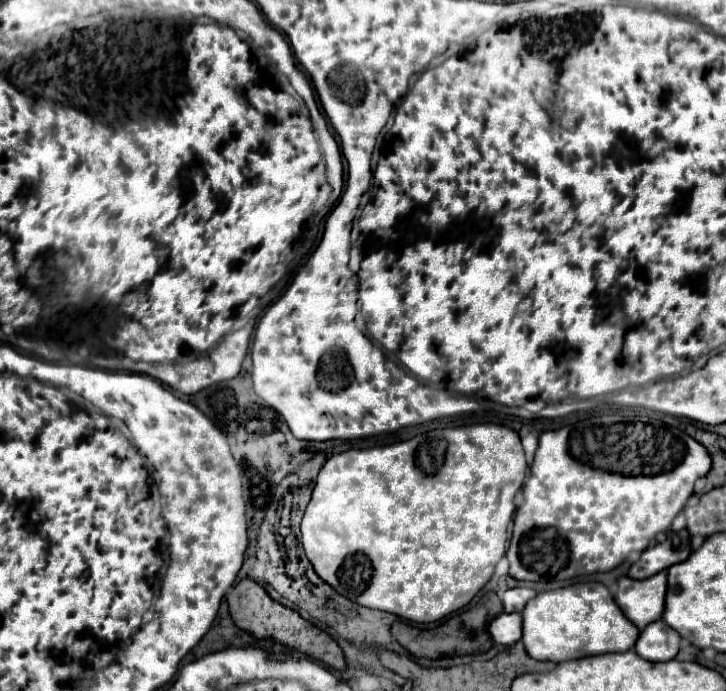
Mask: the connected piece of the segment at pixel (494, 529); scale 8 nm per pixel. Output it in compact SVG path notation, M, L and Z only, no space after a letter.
M472 424L472 426L460 426L460 428L444 428L444 430L436 430L436 434L416 436L412 440L390 444L390 446L348 450L348 452L332 456L318 474L312 500L302 518L302 546L316 574L326 584L330 584L336 592L354 600L356 604L362 604L374 610L384 610L410 622L420 622L420 624L438 622L446 618L448 614L464 608L492 578L494 566L506 552L506 533L513 525L514 497L524 485L524 476L526 476L526 458L524 458L520 438L514 430L506 426L498 426L498 424Z

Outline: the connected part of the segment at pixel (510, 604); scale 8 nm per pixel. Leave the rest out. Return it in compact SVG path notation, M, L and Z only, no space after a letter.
M512 588L508 592L504 592L502 596L502 602L504 602L504 612L522 612L526 602L532 600L536 596L534 590L530 588Z

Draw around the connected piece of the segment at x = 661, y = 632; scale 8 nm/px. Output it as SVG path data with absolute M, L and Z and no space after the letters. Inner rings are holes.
M656 620L648 624L634 646L636 654L650 662L666 662L678 654L678 632L674 632L664 620Z

